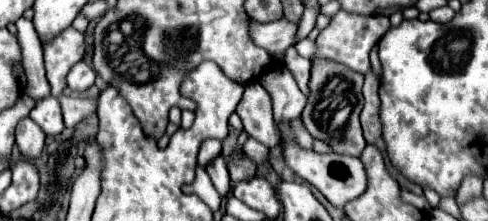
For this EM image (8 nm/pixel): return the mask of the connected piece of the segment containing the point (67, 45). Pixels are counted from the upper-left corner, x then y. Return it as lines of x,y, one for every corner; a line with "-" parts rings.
70,26
62,34
58,34
58,38
42,42
42,48
46,78
50,82
52,96
60,96
60,92
66,88
68,70
84,56
84,34

